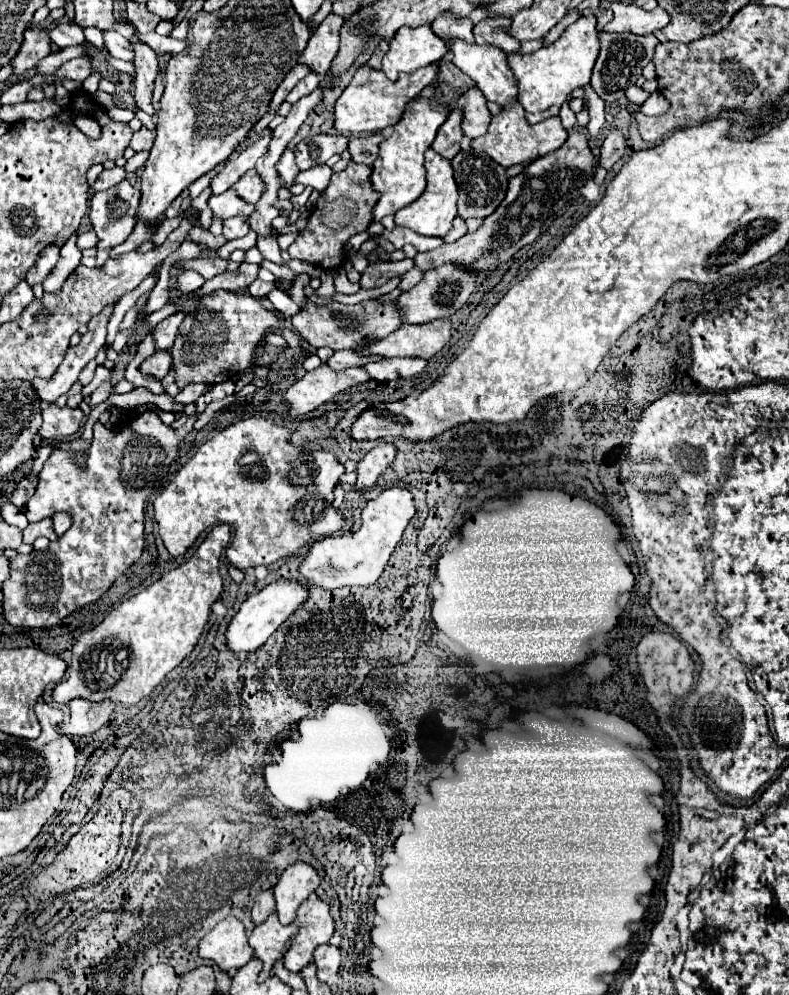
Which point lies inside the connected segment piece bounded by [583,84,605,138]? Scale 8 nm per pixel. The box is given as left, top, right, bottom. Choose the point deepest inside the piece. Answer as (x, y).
(596, 106)

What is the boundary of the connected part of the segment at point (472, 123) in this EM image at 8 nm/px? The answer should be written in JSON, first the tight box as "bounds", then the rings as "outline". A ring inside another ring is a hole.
{"bounds":[461,88,491,138],"outline":[[[469,88],[463,98],[461,98],[461,108],[463,108],[463,132],[469,138],[477,138],[485,134],[489,122],[491,122],[491,112],[487,108],[487,98],[481,94],[477,88]]]}

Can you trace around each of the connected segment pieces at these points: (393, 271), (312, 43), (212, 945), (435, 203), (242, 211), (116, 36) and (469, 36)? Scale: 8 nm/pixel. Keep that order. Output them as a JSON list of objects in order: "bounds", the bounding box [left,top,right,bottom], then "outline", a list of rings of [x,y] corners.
[{"bounds":[361,260,413,290],"outline":[[[401,260],[401,262],[377,262],[377,264],[369,264],[367,270],[361,276],[361,288],[369,290],[369,288],[381,288],[385,286],[391,278],[403,276],[407,270],[413,268],[411,260]]]},{"bounds":[299,14,343,76],"outline":[[[329,14],[319,28],[311,34],[309,44],[305,48],[305,54],[301,54],[299,62],[307,64],[313,72],[319,76],[329,70],[333,58],[339,50],[339,28],[343,24],[343,18],[337,14]]]},{"bounds":[199,916,253,970],"outline":[[[227,916],[199,942],[199,956],[213,960],[221,970],[241,968],[253,958],[245,926],[239,918]]]},{"bounds":[395,150,457,238],"outline":[[[433,150],[425,152],[425,168],[427,168],[427,190],[411,202],[409,206],[401,208],[395,214],[395,224],[409,228],[421,236],[439,236],[443,238],[451,230],[451,222],[457,216],[457,184],[453,180],[453,168],[451,162],[439,156]]]},{"bounds":[209,188,255,220],"outline":[[[229,188],[225,194],[211,196],[209,208],[213,212],[213,220],[225,220],[231,216],[249,216],[255,210],[253,204],[241,202],[241,198],[237,198],[237,192],[233,188]]]},{"bounds":[103,30,133,62],"outline":[[[103,30],[103,40],[105,40],[105,46],[107,46],[107,50],[109,50],[111,56],[115,56],[119,60],[127,60],[127,62],[133,60],[131,44],[119,32],[115,32],[115,30]]]},{"bounds":[431,14,475,44],"outline":[[[441,14],[441,18],[437,18],[437,22],[431,24],[431,28],[445,44],[451,44],[455,40],[475,44],[475,38],[471,32],[473,24],[469,18],[449,18],[449,14]]]}]

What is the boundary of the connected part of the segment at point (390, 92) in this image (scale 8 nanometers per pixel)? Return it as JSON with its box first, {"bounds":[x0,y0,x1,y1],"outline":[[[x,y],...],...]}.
{"bounds":[335,64,437,134],"outline":[[[429,64],[425,68],[415,70],[413,74],[401,74],[397,82],[391,82],[381,70],[361,66],[335,102],[335,128],[341,134],[369,134],[397,124],[405,106],[415,100],[423,88],[437,82],[437,72],[437,64]]]}

